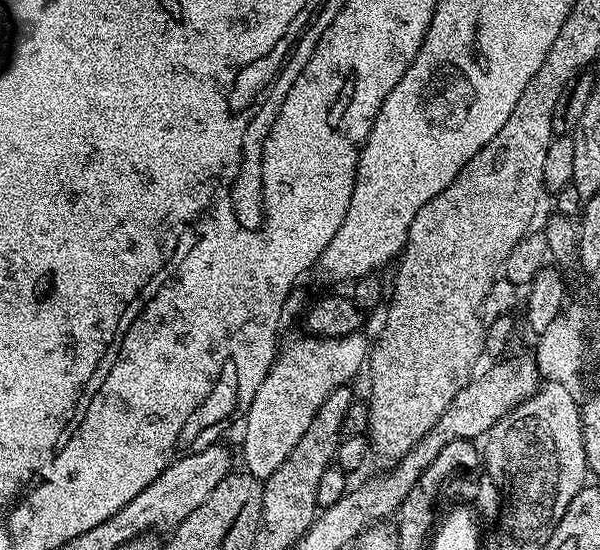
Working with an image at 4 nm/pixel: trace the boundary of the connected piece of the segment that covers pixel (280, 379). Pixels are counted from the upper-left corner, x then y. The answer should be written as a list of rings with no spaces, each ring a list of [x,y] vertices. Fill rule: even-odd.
[[[359,332],[347,338],[294,338],[277,351],[268,376],[264,376],[264,384],[256,388],[256,396],[244,412],[246,435],[240,451],[246,461],[245,473],[265,480],[284,464],[284,460],[288,460],[292,448],[300,444],[300,436],[308,432],[312,416],[320,412],[320,404],[324,404],[336,388],[353,383],[358,369],[367,365],[372,346],[369,341],[366,343],[364,335]]]

